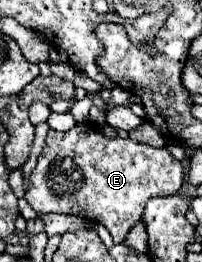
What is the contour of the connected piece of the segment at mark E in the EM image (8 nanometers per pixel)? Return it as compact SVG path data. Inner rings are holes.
M83 122L67 132L55 132L55 130L47 132L47 142L37 160L35 170L31 172L31 184L29 190L25 192L25 200L33 206L37 214L49 214L49 212L75 214L91 222L99 222L111 232L113 242L123 242L125 234L135 226L135 222L143 218L147 200L153 196L179 192L183 180L185 180L185 170L169 154L167 148L153 148L147 144L133 142L131 138L119 138L119 136L107 138L103 136L99 126L91 122Z

